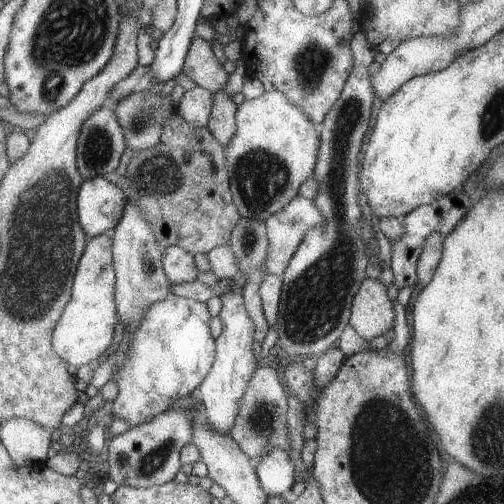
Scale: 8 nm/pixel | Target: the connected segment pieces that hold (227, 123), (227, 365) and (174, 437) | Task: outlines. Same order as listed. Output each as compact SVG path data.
M224 88L212 92L211 110L205 126L223 148L234 131L236 106L231 98Z
M231 287L220 296L218 317L222 322L220 335L214 340L214 359L204 379L196 386L197 398L204 404L210 427L219 434L228 433L238 411L238 400L245 390L248 378L256 369L255 356L251 351L254 341L254 324L245 310L244 298L239 289Z
M169 409L153 416L151 420L128 428L109 442L107 479L118 486L147 488L170 481L179 470L180 450L191 440L192 415L187 409Z

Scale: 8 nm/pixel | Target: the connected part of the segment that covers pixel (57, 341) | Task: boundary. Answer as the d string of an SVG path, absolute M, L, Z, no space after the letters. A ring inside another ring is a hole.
M105 232L87 238L72 280L70 299L65 304L52 332L52 349L61 360L78 368L81 364L96 359L109 346L118 319L114 288L110 233Z

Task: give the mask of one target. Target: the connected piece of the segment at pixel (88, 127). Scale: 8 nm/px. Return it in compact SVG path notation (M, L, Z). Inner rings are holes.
M104 107L93 111L82 123L76 138L76 167L82 177L103 176L115 170L119 157L125 148L120 124L114 112Z

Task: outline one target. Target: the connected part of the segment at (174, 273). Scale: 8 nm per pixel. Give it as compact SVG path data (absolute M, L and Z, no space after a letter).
M175 245L161 249L161 268L171 285L192 281L197 276L193 257L186 250Z

